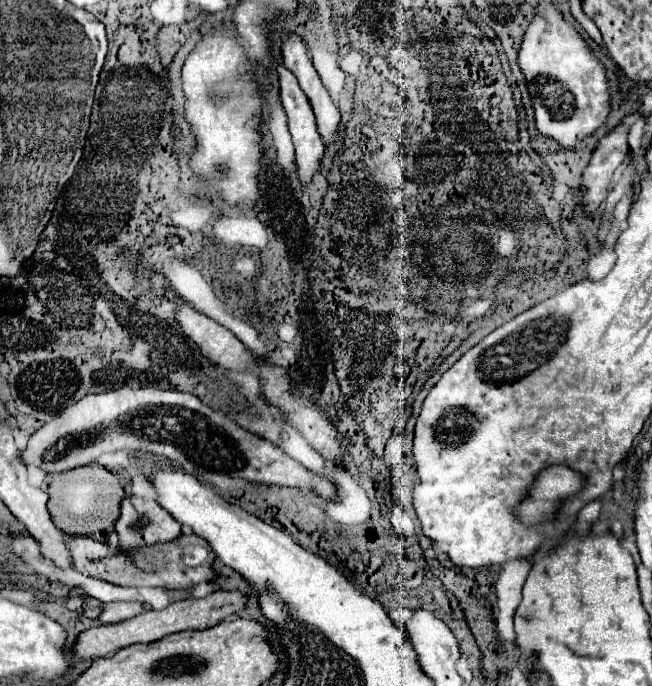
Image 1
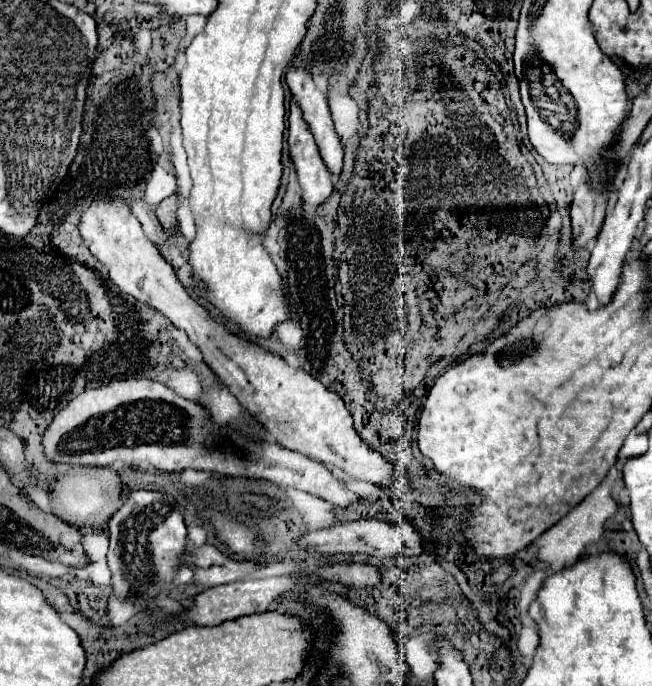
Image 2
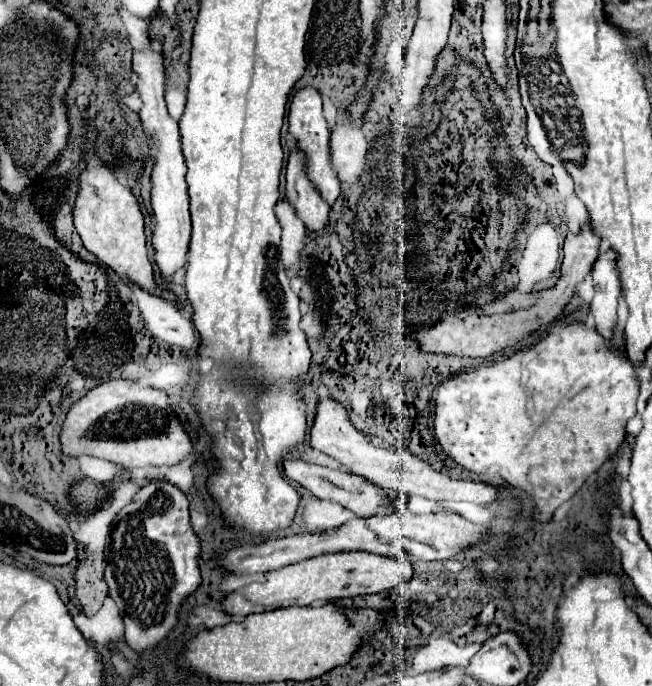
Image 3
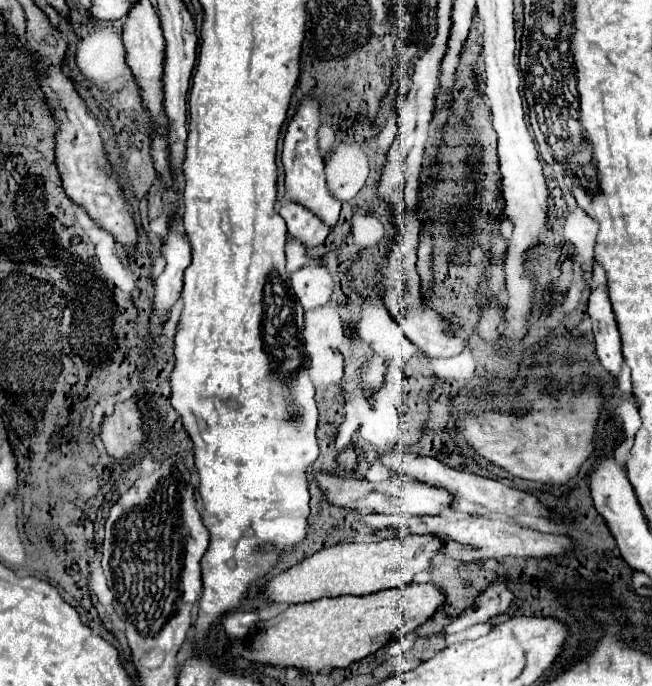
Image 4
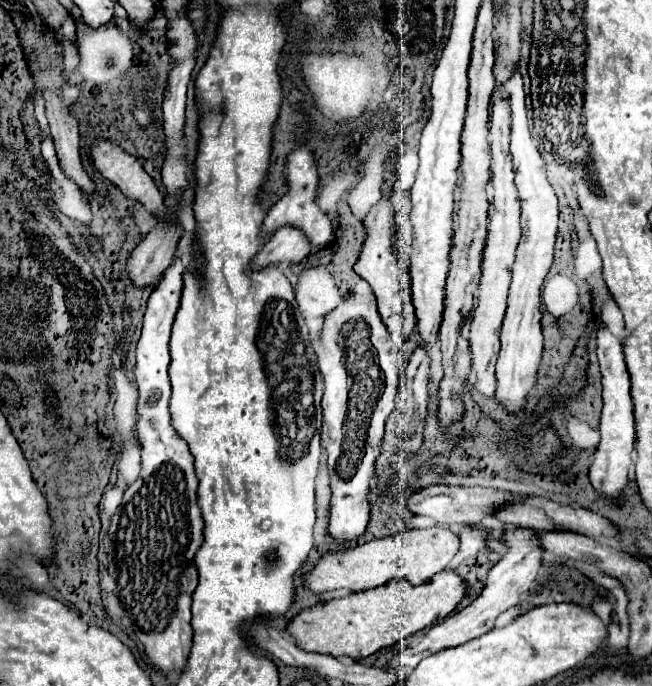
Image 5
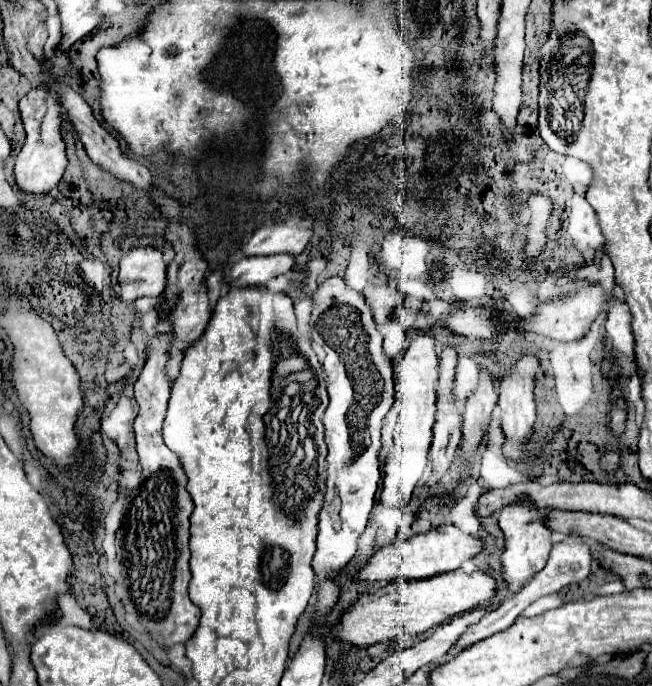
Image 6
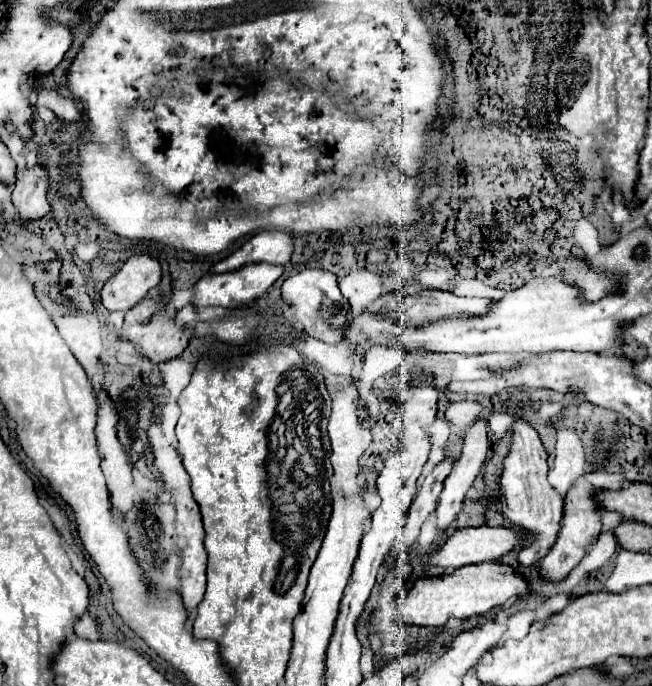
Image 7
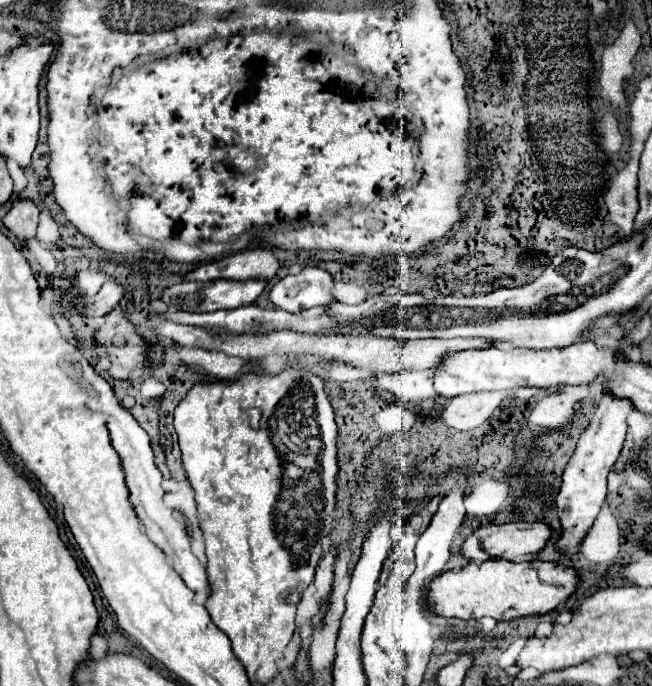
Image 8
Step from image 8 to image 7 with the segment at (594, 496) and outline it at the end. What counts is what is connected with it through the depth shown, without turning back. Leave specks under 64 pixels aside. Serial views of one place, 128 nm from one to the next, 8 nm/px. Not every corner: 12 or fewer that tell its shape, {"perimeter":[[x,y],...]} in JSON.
{"perimeter":[[578,478],[564,526],[540,562],[542,582],[562,582],[600,534],[596,488]]}

